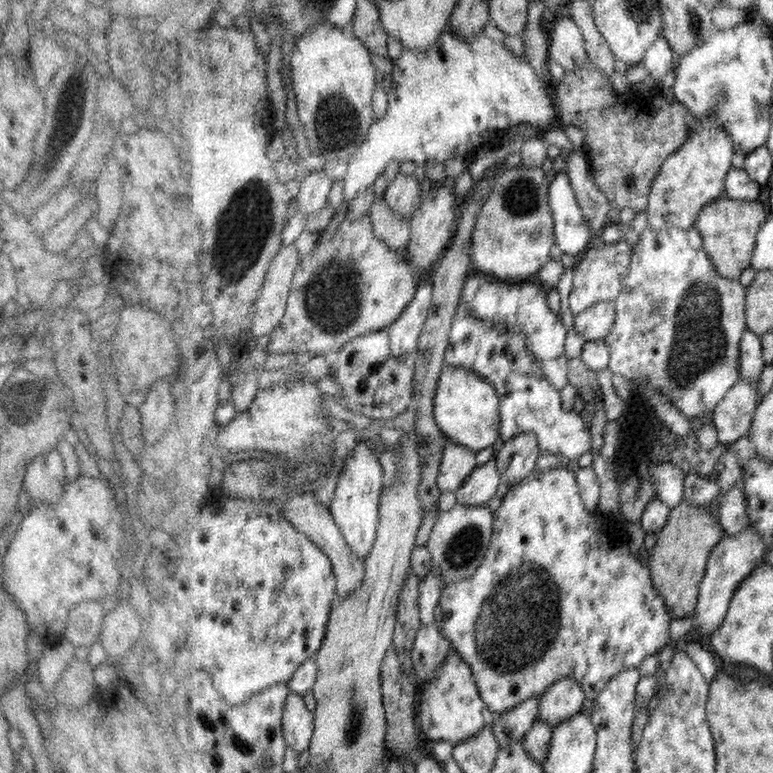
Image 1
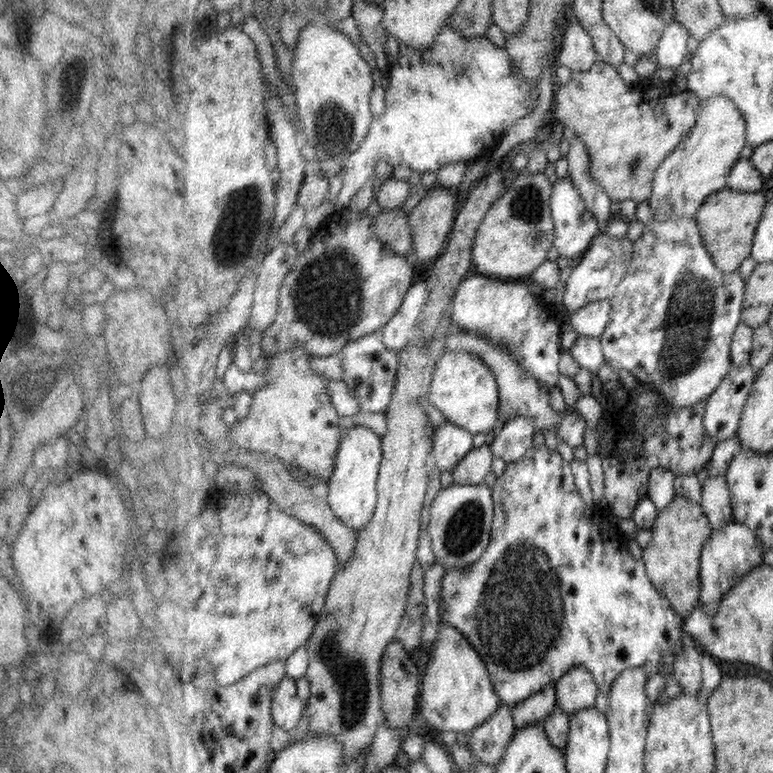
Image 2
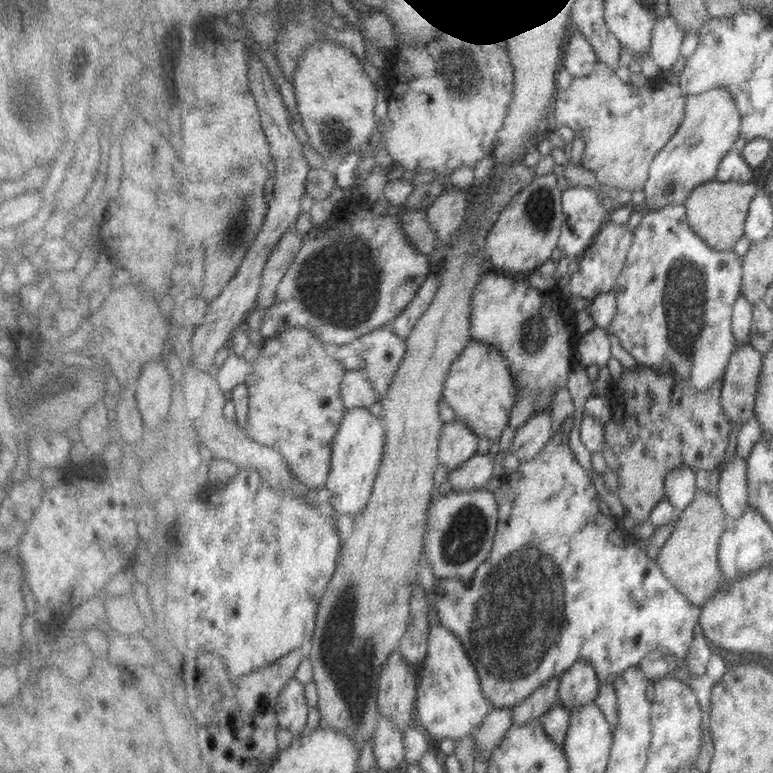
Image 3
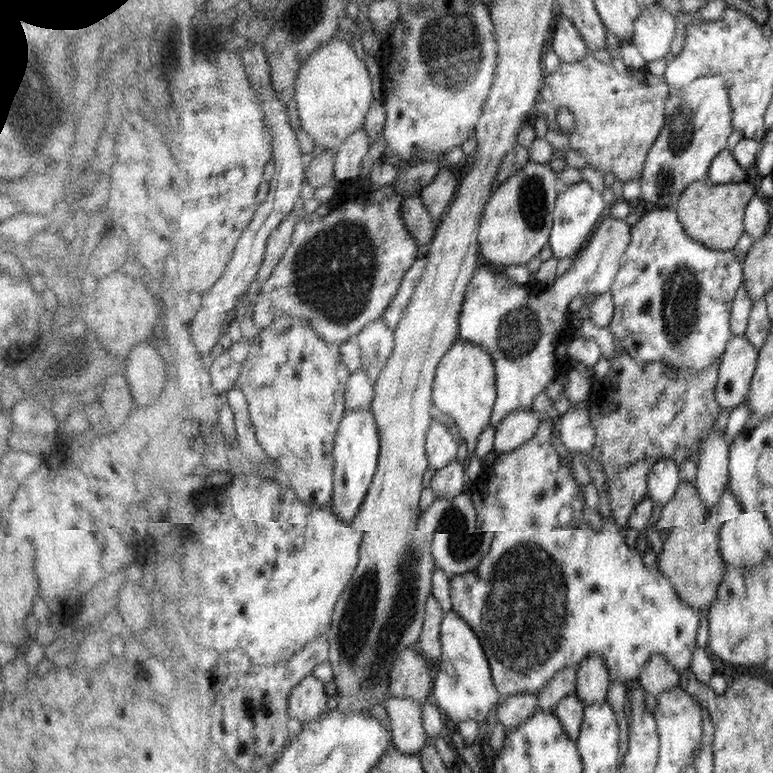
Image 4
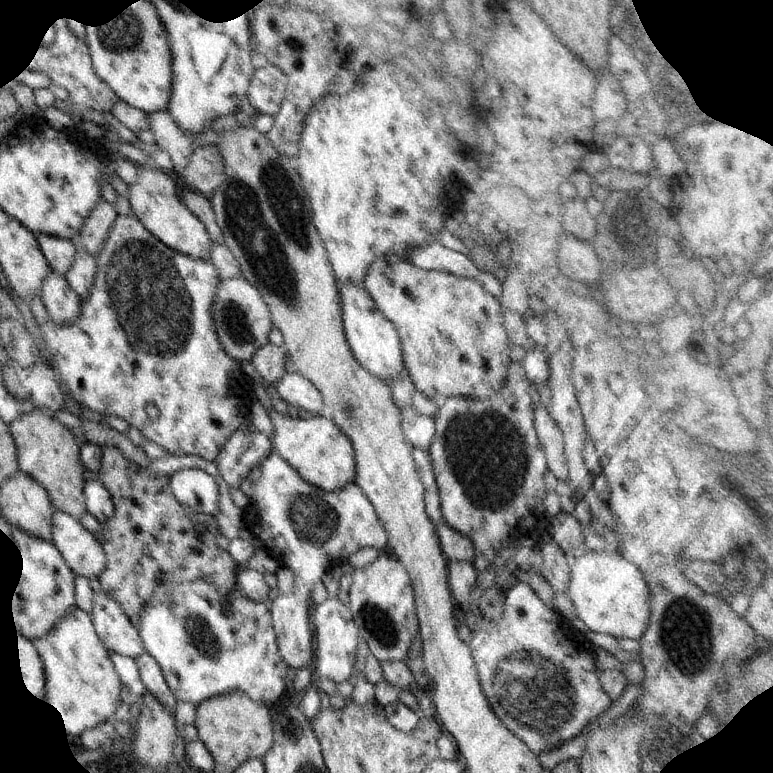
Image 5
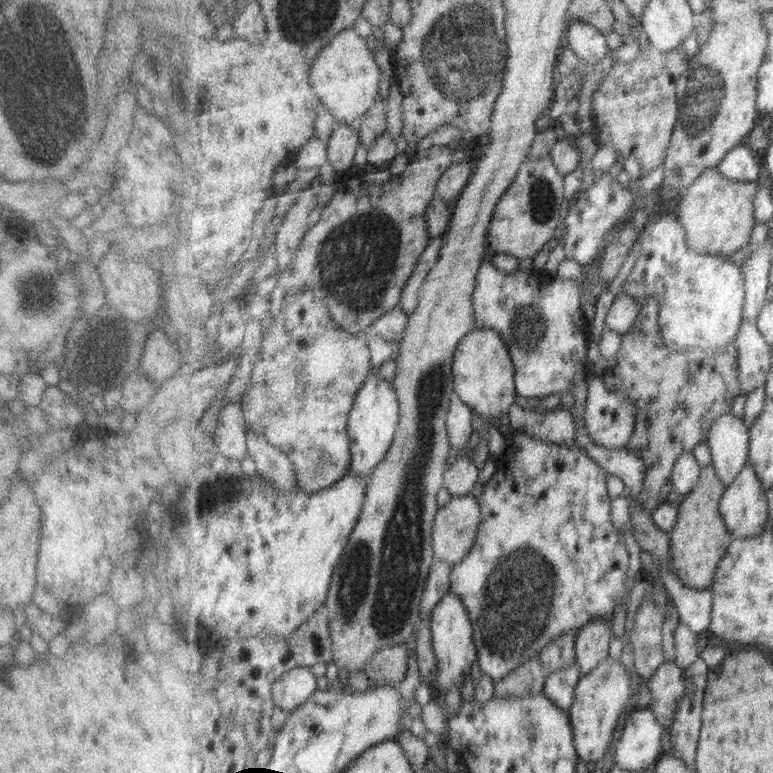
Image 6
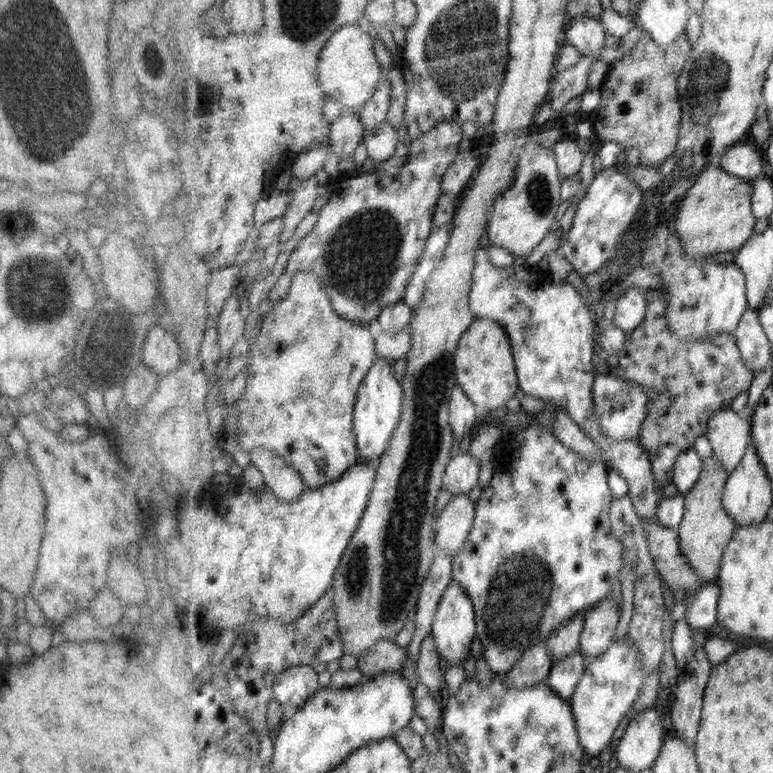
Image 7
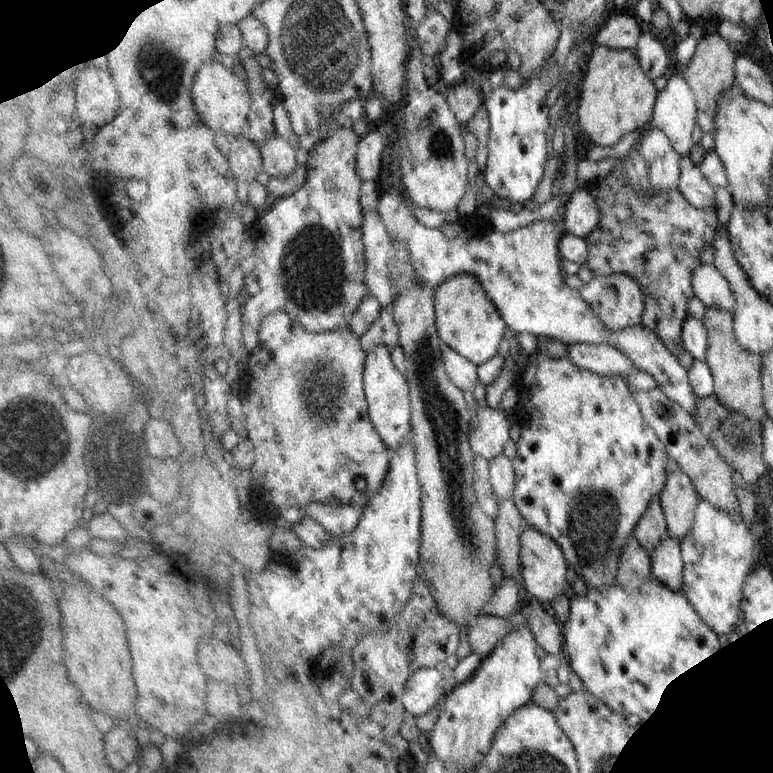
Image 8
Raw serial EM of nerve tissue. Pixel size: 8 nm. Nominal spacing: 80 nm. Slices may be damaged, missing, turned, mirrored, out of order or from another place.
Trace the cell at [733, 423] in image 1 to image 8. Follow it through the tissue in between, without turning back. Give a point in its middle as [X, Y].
[695, 186]

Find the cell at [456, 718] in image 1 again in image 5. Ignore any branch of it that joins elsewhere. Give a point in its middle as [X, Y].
[152, 197]

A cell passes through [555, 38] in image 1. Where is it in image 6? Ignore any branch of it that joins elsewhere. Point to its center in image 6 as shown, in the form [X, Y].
[590, 44]

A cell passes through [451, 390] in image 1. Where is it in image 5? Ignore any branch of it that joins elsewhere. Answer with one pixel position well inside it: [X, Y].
[321, 455]

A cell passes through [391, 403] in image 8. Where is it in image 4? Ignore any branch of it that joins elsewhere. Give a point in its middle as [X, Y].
[358, 448]

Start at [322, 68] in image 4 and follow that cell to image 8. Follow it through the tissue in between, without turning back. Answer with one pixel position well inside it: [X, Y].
[225, 101]

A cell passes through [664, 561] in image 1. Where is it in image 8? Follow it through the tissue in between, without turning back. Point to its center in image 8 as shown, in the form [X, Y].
[738, 376]

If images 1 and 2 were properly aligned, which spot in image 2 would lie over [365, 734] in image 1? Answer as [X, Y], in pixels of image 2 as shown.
[362, 722]

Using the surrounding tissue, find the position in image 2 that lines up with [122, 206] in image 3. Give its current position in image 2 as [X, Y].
[126, 202]

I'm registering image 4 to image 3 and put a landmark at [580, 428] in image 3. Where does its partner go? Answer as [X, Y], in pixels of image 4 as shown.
[558, 428]

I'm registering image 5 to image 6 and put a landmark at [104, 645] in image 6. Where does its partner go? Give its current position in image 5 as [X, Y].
[445, 8]

